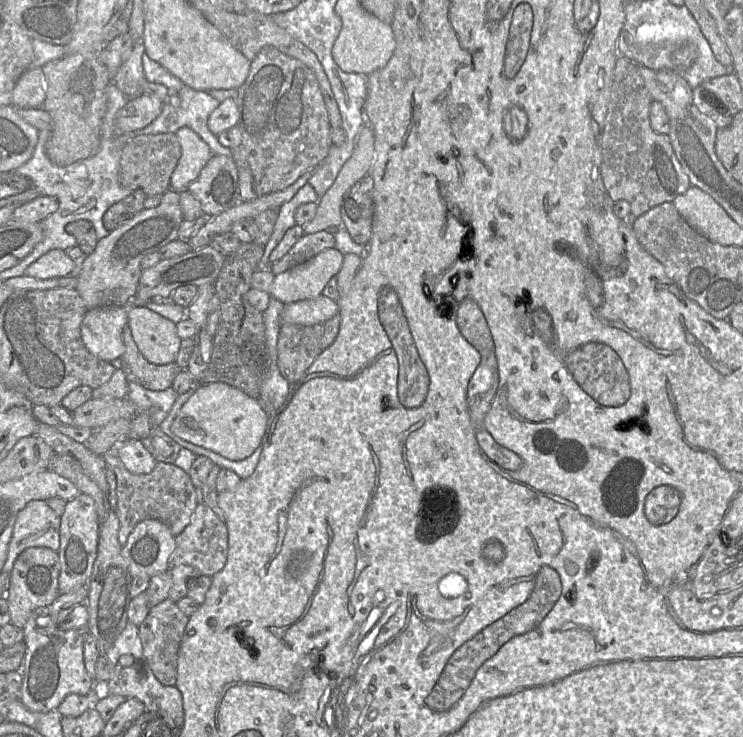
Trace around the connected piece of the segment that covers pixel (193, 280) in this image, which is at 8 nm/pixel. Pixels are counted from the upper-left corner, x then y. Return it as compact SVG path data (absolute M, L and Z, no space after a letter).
M209 245L185 255L162 259L154 266L142 269L136 292L137 303L133 305L144 306L151 299L170 300L173 291L181 286L195 285L198 287L202 284L214 283L224 261L225 258Z

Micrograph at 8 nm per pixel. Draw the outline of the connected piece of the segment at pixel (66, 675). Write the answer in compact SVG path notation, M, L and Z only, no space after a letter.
M42 606L32 612L22 629L21 639L25 642L26 651L20 668L23 682L19 699L29 710L42 713L55 710L69 694L85 695L94 684L98 684L84 665L82 630L62 630L53 620L50 606Z

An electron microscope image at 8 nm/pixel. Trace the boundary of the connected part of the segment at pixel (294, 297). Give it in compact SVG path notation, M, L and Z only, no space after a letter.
M335 247L323 250L306 262L276 275L268 294L285 305L318 297L330 279L339 273L343 256Z

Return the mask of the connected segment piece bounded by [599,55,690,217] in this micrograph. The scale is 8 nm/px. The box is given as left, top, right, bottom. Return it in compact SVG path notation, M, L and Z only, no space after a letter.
M619 55L599 138L601 176L611 199L614 202L629 202L634 217L639 217L664 202L673 202L690 187L689 178L674 153L668 134L657 133L651 128L652 101L654 100L639 73L639 66L629 58Z

